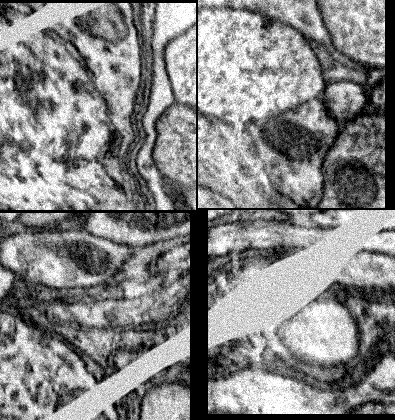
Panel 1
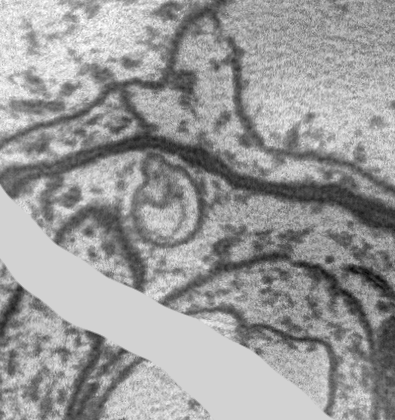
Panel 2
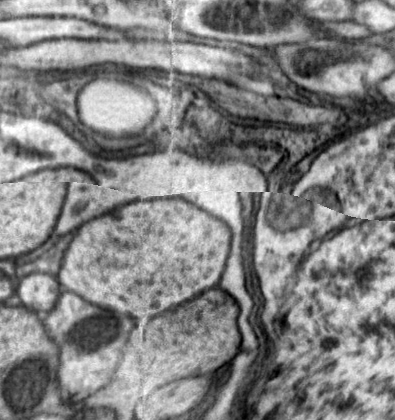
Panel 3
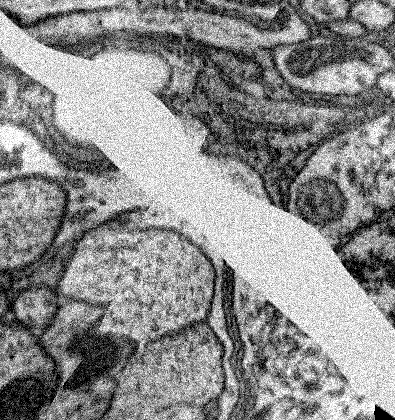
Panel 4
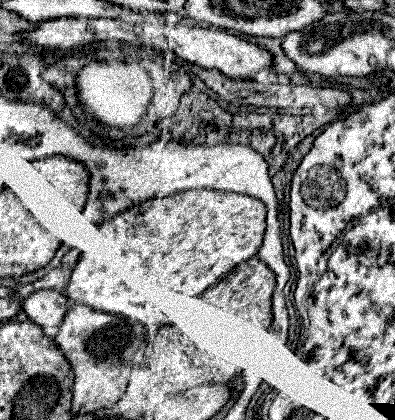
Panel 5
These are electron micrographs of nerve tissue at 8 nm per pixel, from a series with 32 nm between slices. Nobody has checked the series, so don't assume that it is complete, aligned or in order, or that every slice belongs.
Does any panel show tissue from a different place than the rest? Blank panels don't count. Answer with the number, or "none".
2

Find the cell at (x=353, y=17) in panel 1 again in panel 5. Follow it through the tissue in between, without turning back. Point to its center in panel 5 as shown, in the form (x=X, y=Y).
(x=17, y=233)

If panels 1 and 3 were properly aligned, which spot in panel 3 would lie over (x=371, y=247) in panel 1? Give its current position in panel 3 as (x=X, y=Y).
(x=55, y=33)

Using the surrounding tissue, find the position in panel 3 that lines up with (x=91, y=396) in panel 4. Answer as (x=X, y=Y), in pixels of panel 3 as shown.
(x=102, y=362)

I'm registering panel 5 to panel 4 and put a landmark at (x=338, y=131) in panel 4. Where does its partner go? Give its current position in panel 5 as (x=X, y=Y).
(x=341, y=114)

